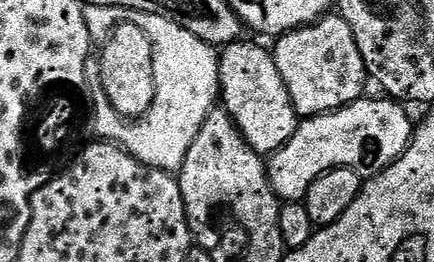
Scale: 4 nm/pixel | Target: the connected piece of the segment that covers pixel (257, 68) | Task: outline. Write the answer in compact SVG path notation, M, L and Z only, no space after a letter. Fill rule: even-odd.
M241 40L223 47L220 54L220 92L223 109L242 132L246 144L261 156L281 150L294 136L298 115L290 100L290 92L274 64L271 49L263 50L252 42Z

